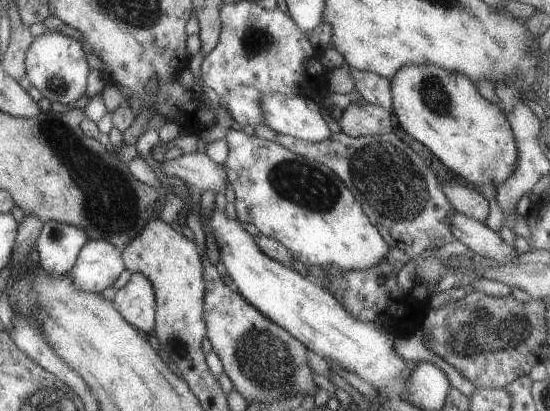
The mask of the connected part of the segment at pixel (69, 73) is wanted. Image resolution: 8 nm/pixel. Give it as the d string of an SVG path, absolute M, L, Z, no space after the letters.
M46 30L35 37L25 57L26 77L33 87L37 87L43 97L51 102L58 101L71 105L86 94L87 77L91 68L87 64L87 55L83 45L77 39L58 31Z

